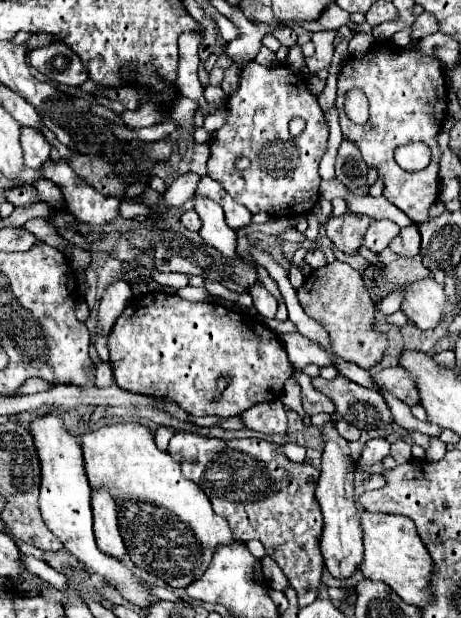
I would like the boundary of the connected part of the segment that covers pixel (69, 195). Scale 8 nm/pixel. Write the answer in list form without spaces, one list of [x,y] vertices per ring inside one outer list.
[[[49,158],[39,173],[61,187],[67,201],[67,211],[73,213],[77,221],[89,225],[107,225],[119,215],[121,201],[117,197],[103,197],[93,187],[77,179],[73,169],[63,159],[55,163]]]

